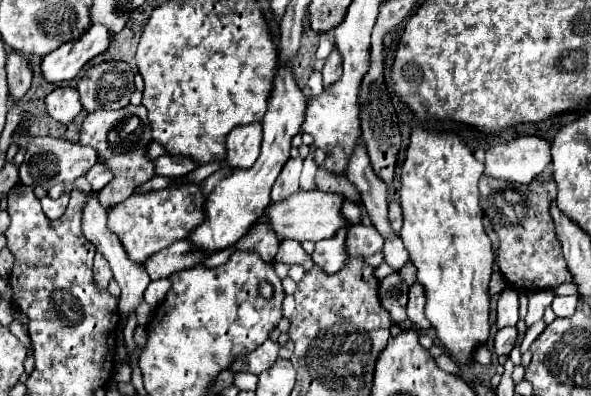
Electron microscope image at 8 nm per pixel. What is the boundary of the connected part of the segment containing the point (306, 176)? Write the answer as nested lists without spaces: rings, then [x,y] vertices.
[[[311,145],[311,155],[305,159],[305,163],[303,163],[303,171],[301,171],[301,189],[305,189],[305,191],[313,191],[313,189],[317,189],[317,187],[315,187],[317,165],[315,165],[315,161],[313,161],[313,151],[315,151],[315,147]]]

